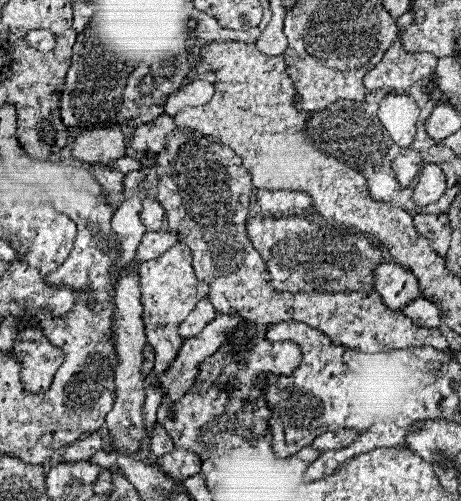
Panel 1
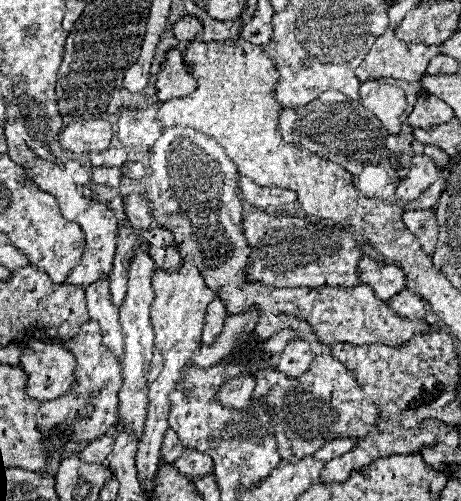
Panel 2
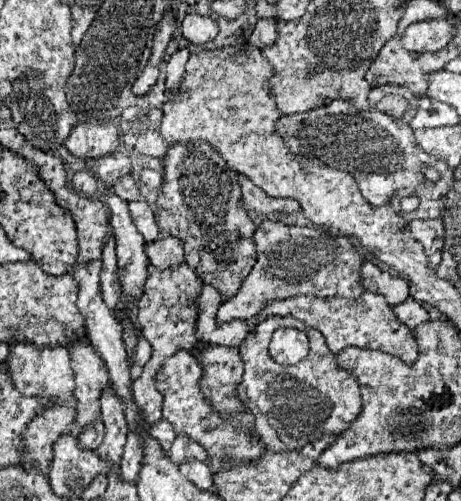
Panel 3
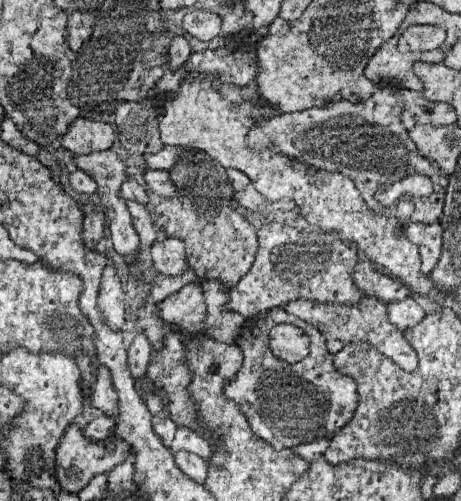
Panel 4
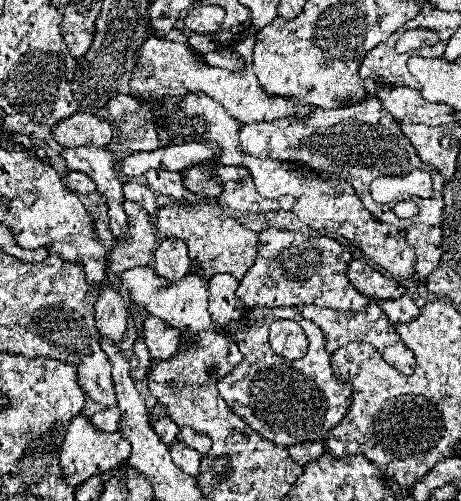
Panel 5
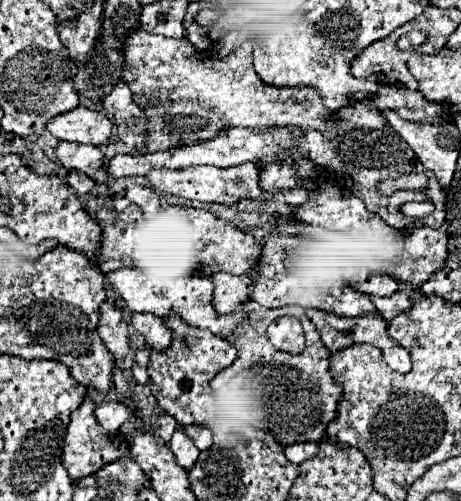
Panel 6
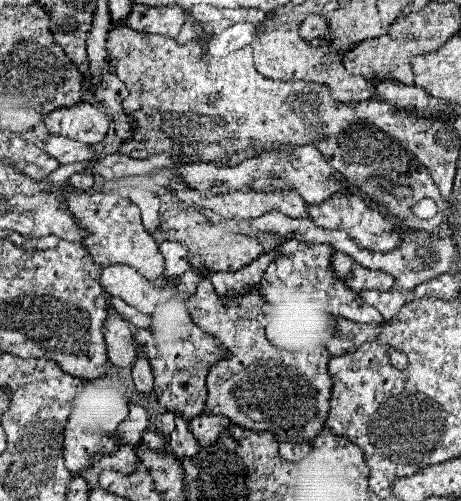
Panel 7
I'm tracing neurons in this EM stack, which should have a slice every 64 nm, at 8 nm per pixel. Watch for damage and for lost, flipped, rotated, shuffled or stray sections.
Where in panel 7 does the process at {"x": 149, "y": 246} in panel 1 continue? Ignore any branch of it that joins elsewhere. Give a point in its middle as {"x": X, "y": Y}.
{"x": 177, "y": 257}

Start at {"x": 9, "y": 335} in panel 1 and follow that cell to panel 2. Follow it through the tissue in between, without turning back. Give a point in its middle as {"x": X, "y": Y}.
{"x": 9, "y": 355}

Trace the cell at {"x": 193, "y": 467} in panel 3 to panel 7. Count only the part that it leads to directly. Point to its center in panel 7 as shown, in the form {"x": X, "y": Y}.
{"x": 183, "y": 444}

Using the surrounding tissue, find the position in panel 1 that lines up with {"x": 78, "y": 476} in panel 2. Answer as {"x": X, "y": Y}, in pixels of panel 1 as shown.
{"x": 69, "y": 469}

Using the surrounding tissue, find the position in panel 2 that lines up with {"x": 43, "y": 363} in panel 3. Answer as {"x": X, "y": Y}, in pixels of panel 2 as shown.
{"x": 52, "y": 370}

